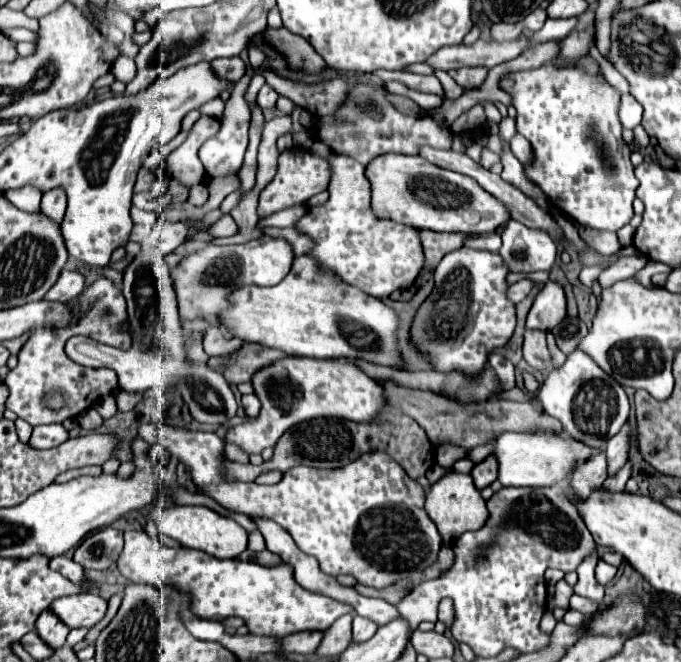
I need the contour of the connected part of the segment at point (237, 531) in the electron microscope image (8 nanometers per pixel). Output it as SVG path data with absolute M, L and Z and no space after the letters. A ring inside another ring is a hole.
M174 504L166 510L162 510L160 520L158 520L158 530L162 534L178 540L186 548L202 550L216 558L236 558L246 550L246 544L248 544L248 534L242 526L238 526L230 518L216 514L214 510L210 510L206 506L178 506L178 504Z

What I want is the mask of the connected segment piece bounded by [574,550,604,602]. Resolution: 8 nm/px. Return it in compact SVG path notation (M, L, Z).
M594 550L586 560L582 560L582 564L578 566L578 584L574 586L574 592L586 598L592 598L596 602L602 602L604 598L604 586L600 586L594 578L594 566L598 562L598 552Z

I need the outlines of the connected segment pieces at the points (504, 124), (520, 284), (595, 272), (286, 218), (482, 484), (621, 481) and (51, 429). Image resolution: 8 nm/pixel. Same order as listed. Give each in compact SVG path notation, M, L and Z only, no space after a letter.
M510 116L502 118L500 124L498 124L498 128L500 128L500 136L502 136L504 142L510 142L510 140L514 138L514 134L518 132L518 130L516 130L516 120Z
M522 279L508 288L507 296L509 300L512 300L514 304L518 304L525 297L528 296L535 282L530 279Z
M602 266L584 267L579 275L580 281L591 288L594 281L598 279L601 270L604 270Z
M292 208L292 210L282 210L276 212L272 216L266 216L258 222L258 228L266 228L266 226L276 226L276 228L290 228L292 224L296 224L296 220L304 214L304 208Z
M488 456L488 458L482 460L480 464L476 464L476 466L472 468L470 476L474 478L474 484L476 484L478 490L490 486L490 484L496 480L496 476L498 476L498 464L496 464L494 456Z
M626 462L626 464L622 466L622 470L614 474L614 478L608 478L608 480L604 482L604 486L610 488L610 490L614 490L614 492L620 492L620 490L626 486L626 480L630 478L630 474L632 474L632 462Z
M44 424L36 426L30 436L30 446L32 448L54 448L62 444L68 438L68 432L62 424Z

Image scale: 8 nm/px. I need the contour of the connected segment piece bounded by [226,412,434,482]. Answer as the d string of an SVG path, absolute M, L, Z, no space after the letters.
M386 412L374 424L356 424L348 420L336 420L336 418L318 418L318 420L302 422L290 428L278 440L270 462L252 466L252 464L234 464L226 460L226 468L230 468L228 472L232 472L238 480L254 482L264 472L270 472L270 470L286 472L300 464L312 466L312 468L342 468L354 462L356 458L360 458L364 452L376 452L376 450L386 450L390 456L394 456L394 460L402 464L402 468L412 480L418 480L420 476L428 472L428 468L434 466L434 446L428 442L426 432L416 424L416 420L400 412L394 412L394 414Z

